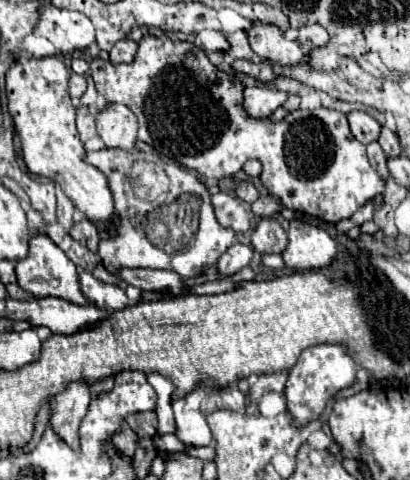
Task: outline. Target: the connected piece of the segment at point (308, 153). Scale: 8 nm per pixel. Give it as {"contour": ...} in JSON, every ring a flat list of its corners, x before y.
{"contour":[[144,36,138,42,136,58,130,64,112,64,104,58,94,58,90,62,90,76,96,84,98,94,108,102,126,104,138,118,138,138,156,148,156,152,184,164,190,170,200,172,206,178,228,178,242,170,244,162,250,158,260,160,262,174,260,180,268,192,280,198,282,206,316,216,324,222,336,224,350,218,358,208,362,208,376,194,384,192,384,180,370,166,366,158,366,146,358,142,342,112,316,108,316,110,294,110,284,120,274,122,272,118,252,118,244,110,242,82,222,70,218,70,208,56,188,42,172,42,170,38]]}

